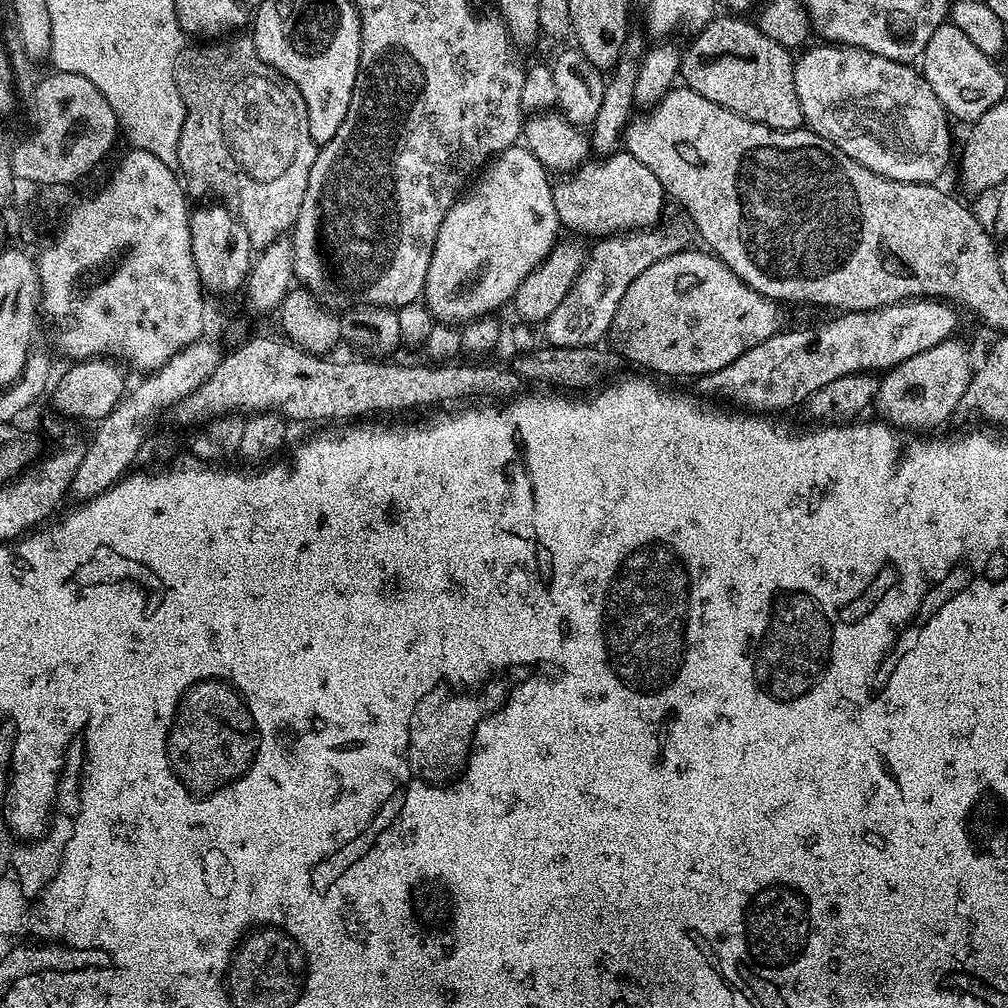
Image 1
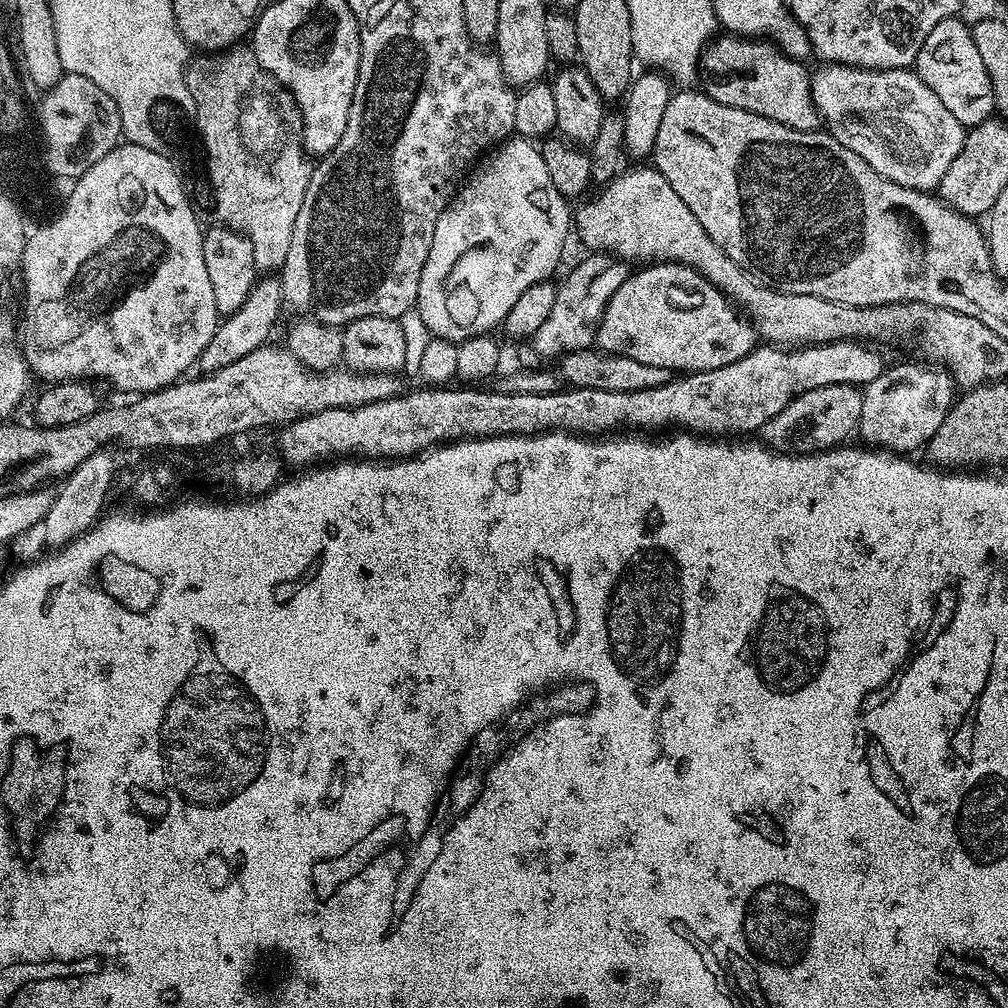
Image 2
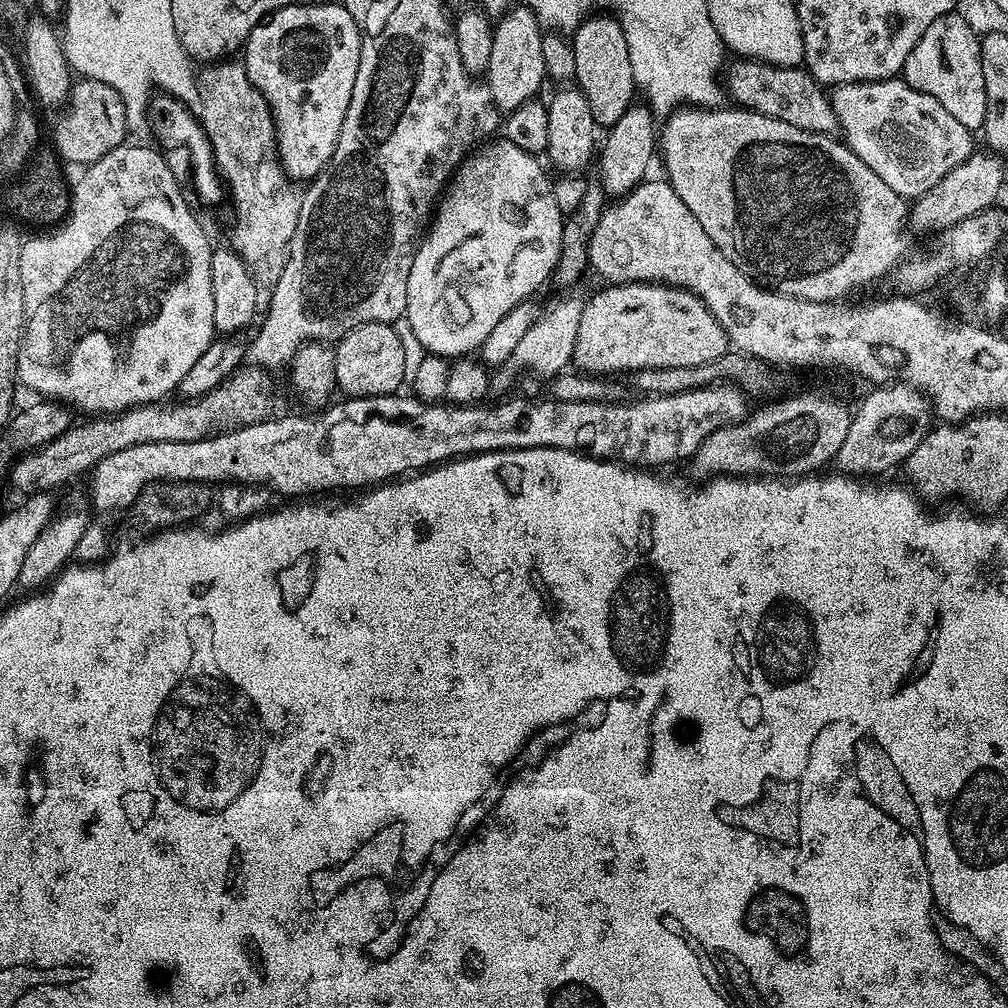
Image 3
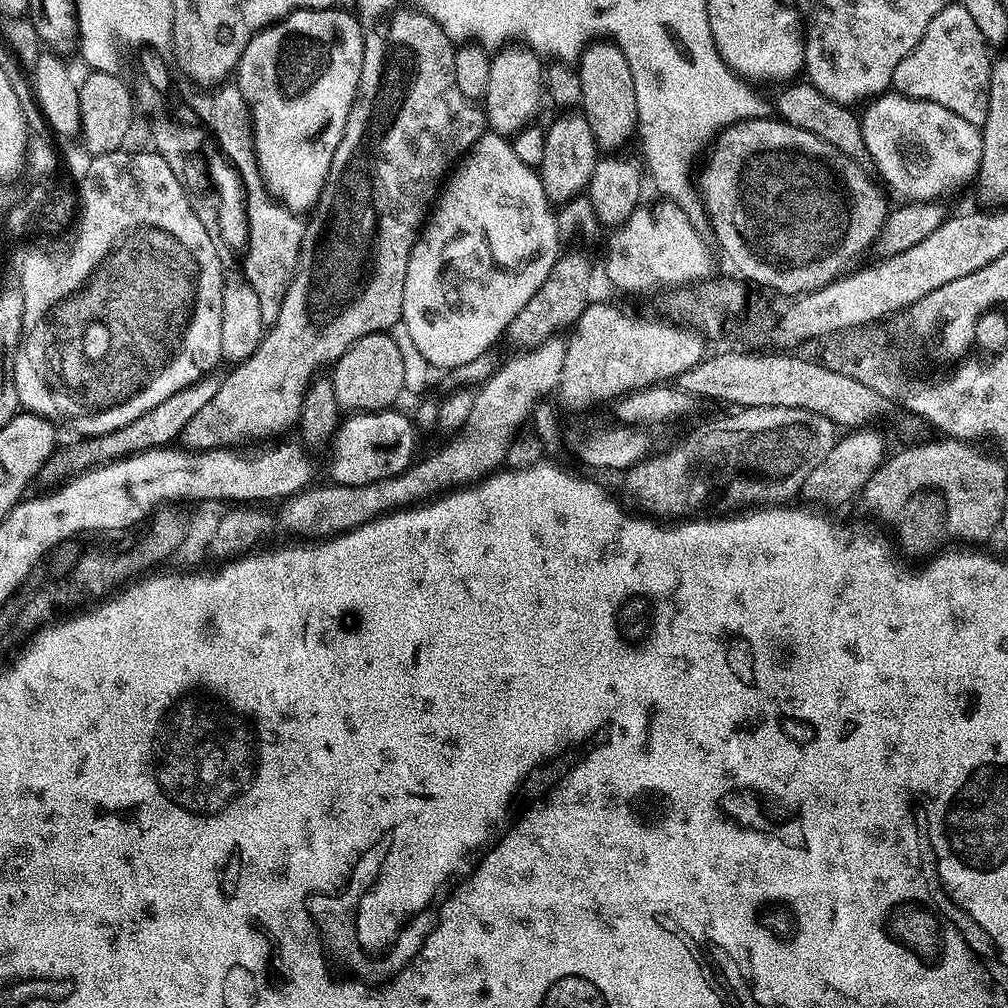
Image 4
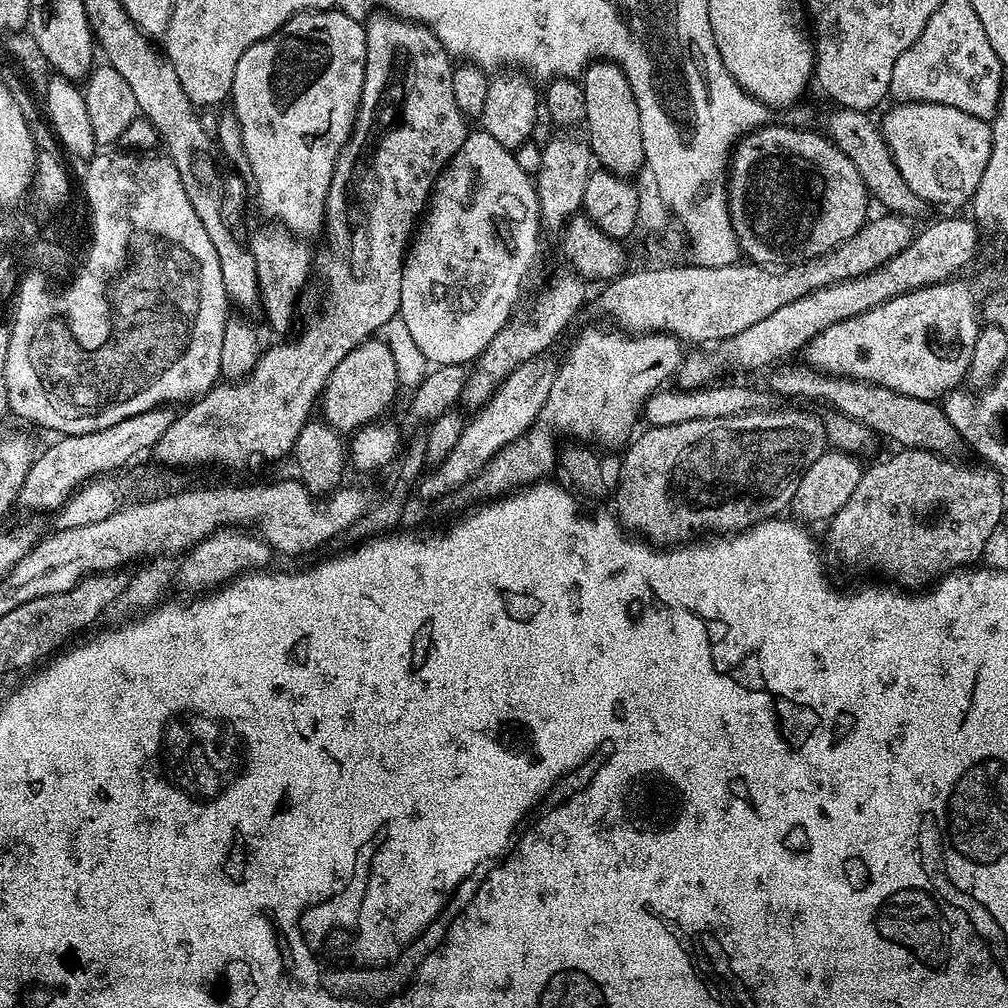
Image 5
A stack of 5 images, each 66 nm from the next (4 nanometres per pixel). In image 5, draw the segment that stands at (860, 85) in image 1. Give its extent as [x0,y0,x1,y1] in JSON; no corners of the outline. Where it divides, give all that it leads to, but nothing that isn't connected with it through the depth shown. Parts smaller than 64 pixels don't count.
[879,102,991,205]

